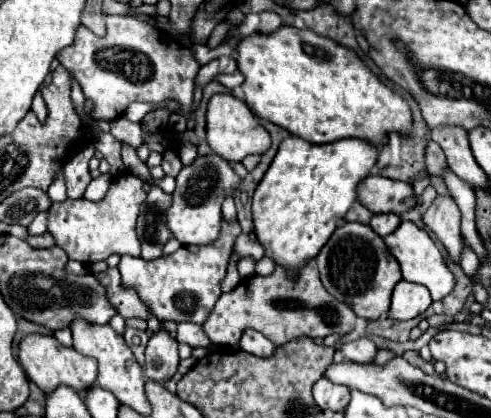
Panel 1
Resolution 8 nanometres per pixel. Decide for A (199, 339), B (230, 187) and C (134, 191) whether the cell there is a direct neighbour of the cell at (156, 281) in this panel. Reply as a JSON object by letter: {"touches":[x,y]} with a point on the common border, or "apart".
{"A":{"touches":[189,322]},"B":{"touches":[207,243]},"C":{"touches":[131,255]}}

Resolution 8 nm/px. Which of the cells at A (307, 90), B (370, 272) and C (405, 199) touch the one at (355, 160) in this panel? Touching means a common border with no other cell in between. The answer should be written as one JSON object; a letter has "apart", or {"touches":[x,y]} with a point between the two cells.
{"A":{"touches":[334,141]},"B":{"touches":[328,238]},"C":{"touches":[360,183]}}

